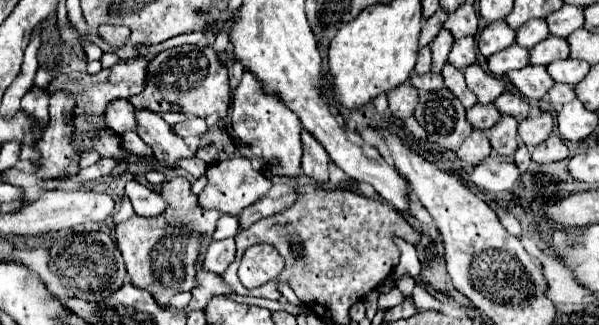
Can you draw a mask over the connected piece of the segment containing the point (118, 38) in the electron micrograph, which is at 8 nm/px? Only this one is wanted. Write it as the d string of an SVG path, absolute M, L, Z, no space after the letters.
M103 24L103 26L99 26L97 34L99 34L107 44L111 44L113 48L121 48L121 46L125 46L127 40L129 40L131 28L127 28L127 26L111 26L111 24Z

